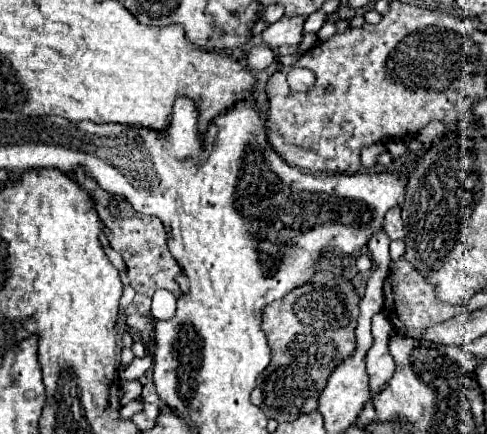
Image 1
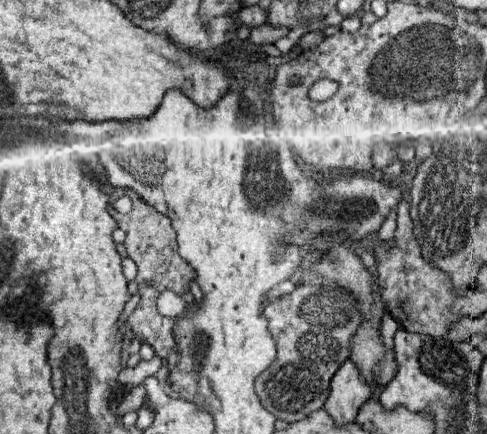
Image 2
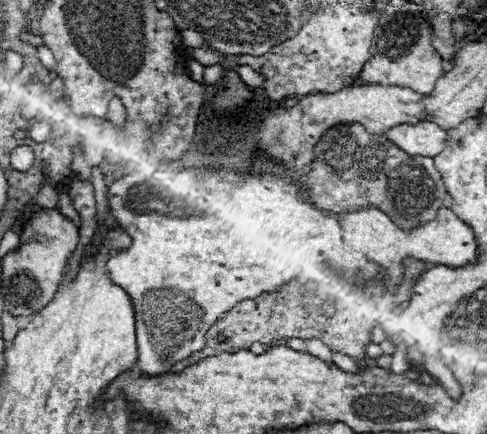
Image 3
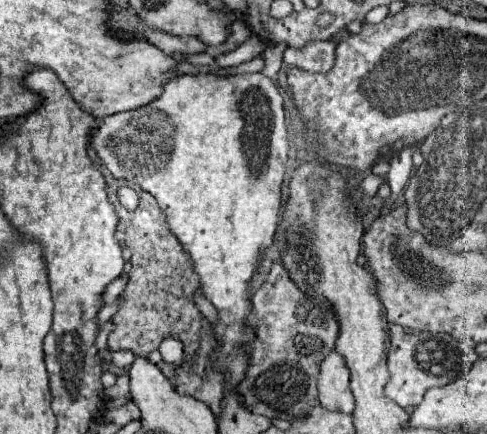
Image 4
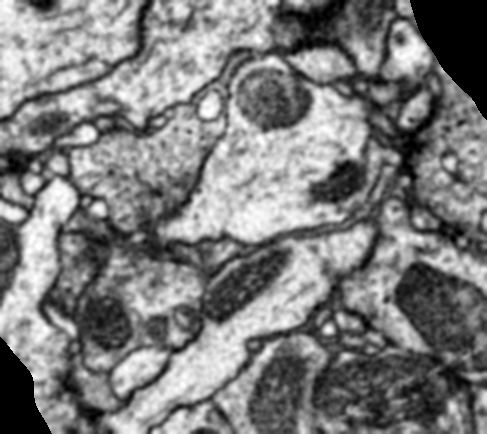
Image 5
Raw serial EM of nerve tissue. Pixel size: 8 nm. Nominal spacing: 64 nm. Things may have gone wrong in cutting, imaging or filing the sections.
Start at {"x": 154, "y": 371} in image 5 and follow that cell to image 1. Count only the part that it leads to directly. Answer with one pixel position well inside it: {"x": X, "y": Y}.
{"x": 348, "y": 389}

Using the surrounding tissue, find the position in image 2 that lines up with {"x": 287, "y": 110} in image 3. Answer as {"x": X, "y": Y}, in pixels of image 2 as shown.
{"x": 359, "y": 255}

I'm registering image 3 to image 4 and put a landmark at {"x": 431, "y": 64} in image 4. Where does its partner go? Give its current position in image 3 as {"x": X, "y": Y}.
{"x": 103, "y": 14}

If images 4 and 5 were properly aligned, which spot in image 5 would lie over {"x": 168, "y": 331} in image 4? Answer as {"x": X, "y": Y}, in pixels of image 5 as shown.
{"x": 108, "y": 200}

